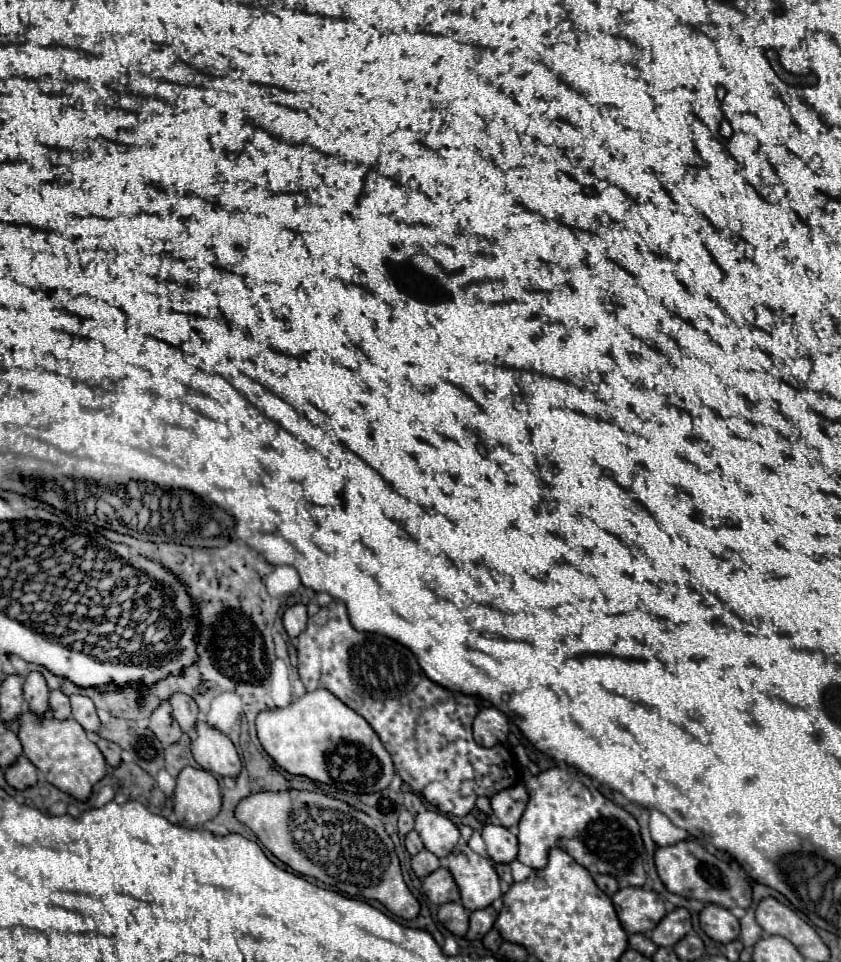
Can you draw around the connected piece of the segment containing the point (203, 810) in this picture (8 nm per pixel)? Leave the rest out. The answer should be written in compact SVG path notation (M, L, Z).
M186 766L176 780L174 814L178 824L196 828L216 818L220 812L220 788L212 774Z

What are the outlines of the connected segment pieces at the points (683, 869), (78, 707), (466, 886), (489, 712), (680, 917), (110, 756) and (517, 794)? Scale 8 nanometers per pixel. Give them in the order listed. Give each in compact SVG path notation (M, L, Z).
M682 840L674 846L658 848L654 860L660 880L672 894L678 894L682 898L694 898L704 904L716 904L726 910L732 910L736 906L748 908L752 904L752 880L748 876L746 880L738 876L732 870L732 864L712 856L696 840Z
M74 694L74 696L70 696L70 704L72 704L72 718L74 718L86 732L98 732L100 720L98 720L98 716L96 716L96 708L94 708L92 700L90 700L88 696Z
M458 844L456 850L452 850L448 856L448 870L460 888L462 906L468 912L482 910L502 896L492 862L472 852L468 844Z
M494 706L484 708L474 718L474 740L484 746L492 748L496 744L504 744L508 738L508 718L504 712L496 710Z
M676 908L670 914L666 914L660 924L652 930L652 942L656 946L674 946L678 940L682 940L692 930L690 914L686 908Z
M90 734L90 740L100 748L100 752L102 752L104 758L106 758L106 762L108 762L112 768L118 768L122 748L120 748L118 744L108 742L108 740L104 740L104 738L100 738L100 736L94 736L94 734Z
M514 784L490 798L492 802L492 812L500 820L504 828L518 826L522 812L526 810L528 804L528 790L524 784Z

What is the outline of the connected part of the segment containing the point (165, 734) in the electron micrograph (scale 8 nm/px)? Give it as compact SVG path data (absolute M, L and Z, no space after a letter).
M164 702L164 706L160 706L160 710L156 710L156 714L152 714L150 718L150 730L154 732L154 736L164 742L164 744L176 744L182 736L182 730L170 730L174 724L172 718L172 708L168 702Z

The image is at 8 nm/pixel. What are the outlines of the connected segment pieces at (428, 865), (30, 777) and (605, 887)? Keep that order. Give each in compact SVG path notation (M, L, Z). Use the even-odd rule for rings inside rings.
M422 850L418 852L414 858L412 858L412 870L418 878L426 878L428 874L432 874L436 868L440 868L440 860L428 852L428 850Z
M20 756L18 762L6 770L6 782L8 782L8 786L12 786L16 790L24 790L28 786L34 786L36 780L38 780L38 770L24 756Z
M596 874L594 876L594 882L596 882L596 886L606 894L606 896L612 896L612 894L616 894L616 890L618 890L618 882L612 878L612 876L604 876L604 874Z

